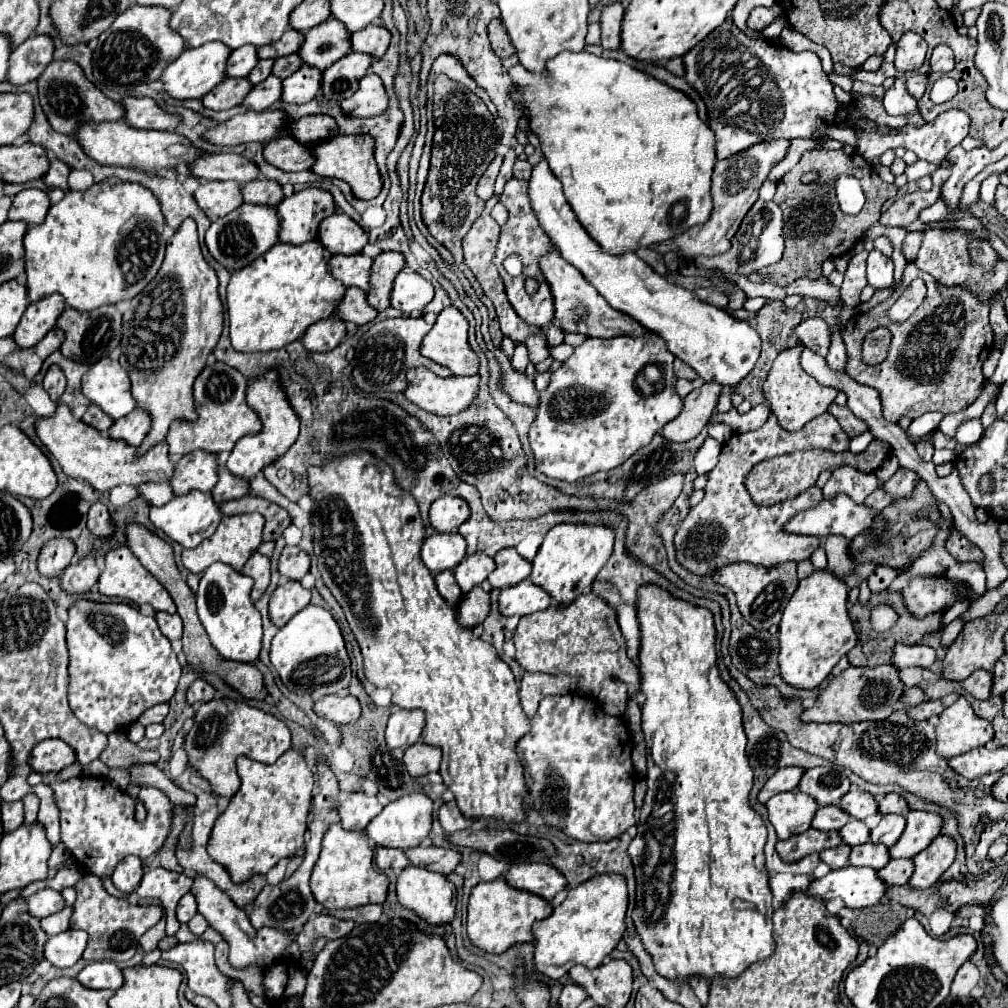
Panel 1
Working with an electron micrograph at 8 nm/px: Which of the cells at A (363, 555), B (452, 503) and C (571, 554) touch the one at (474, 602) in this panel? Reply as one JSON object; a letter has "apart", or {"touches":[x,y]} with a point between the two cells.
{"A":{"touches":[458,621]},"B":"apart","C":"apart"}

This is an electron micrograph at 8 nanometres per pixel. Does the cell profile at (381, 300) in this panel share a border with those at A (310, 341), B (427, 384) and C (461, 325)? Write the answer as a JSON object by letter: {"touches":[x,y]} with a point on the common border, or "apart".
{"A":"apart","B":"apart","C":"apart"}

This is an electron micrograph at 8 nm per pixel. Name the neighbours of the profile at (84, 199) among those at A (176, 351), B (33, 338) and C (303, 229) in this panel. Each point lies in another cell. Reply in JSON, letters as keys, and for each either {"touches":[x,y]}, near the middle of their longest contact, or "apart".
{"A":{"touches":[154,277]},"B":{"touches":[51,294]},"C":"apart"}

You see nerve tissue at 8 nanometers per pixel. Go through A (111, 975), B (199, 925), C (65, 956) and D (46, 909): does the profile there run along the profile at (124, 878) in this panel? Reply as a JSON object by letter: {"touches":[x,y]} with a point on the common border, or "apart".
{"A":"apart","B":"apart","C":"apart","D":"apart"}

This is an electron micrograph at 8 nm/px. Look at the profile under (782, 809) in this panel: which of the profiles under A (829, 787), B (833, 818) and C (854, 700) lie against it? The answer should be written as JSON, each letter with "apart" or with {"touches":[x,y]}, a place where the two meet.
{"A":{"touches":[809,795]},"B":{"touches":[813,816]},"C":"apart"}

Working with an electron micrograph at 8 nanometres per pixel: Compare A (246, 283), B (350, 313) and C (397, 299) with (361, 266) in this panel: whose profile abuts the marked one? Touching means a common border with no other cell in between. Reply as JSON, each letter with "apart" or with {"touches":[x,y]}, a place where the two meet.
{"A":{"touches":[331,274]},"B":{"touches":[356,287]},"C":"apart"}

